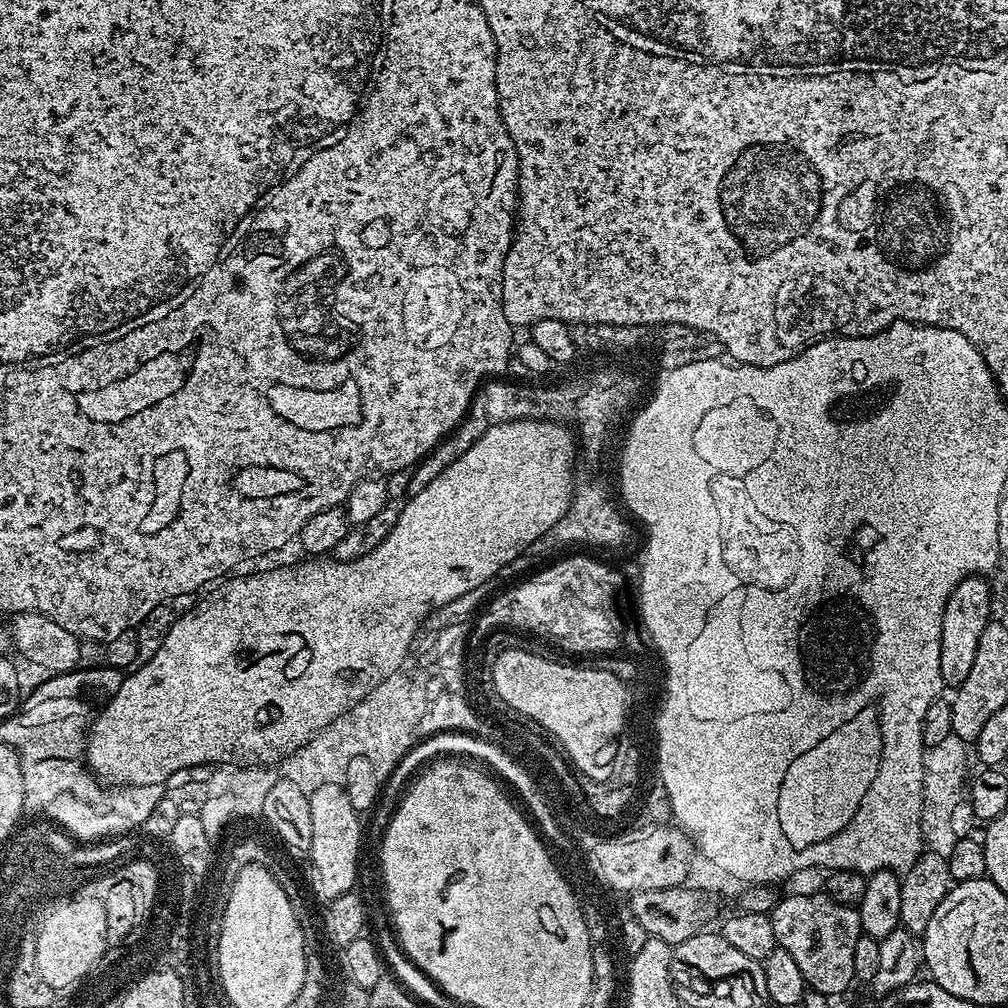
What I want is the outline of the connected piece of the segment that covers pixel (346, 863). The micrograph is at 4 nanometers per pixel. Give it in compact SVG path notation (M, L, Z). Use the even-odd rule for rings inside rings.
M331 782L314 789L308 801L314 838L310 838L310 850L307 855L312 859L312 872L316 875L312 880L312 888L321 902L327 902L357 887L356 871L360 868L360 820L362 816L354 810L354 806L350 806L350 798L346 794L343 783L340 782Z

